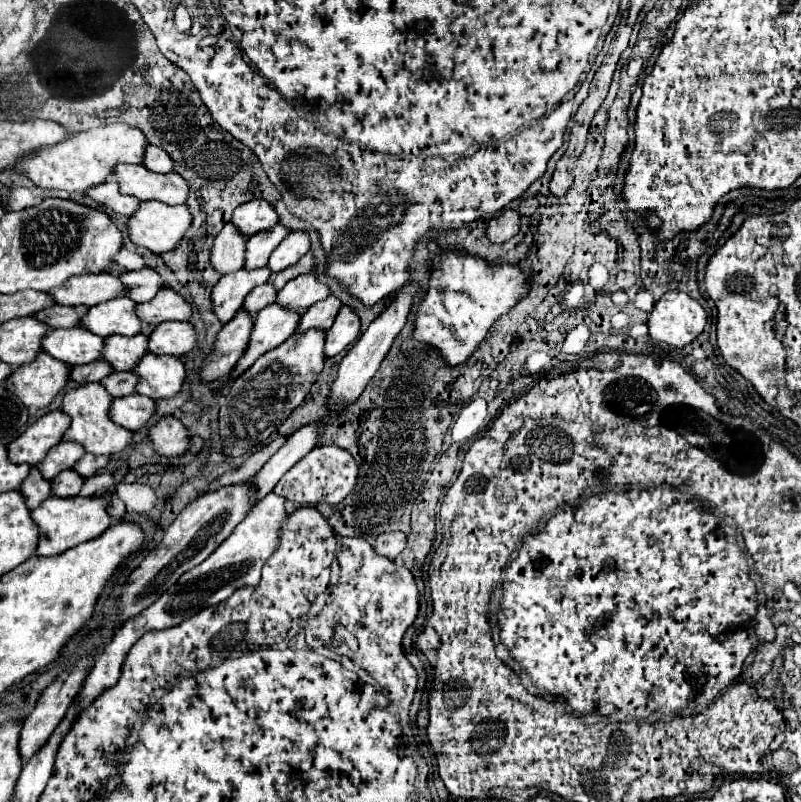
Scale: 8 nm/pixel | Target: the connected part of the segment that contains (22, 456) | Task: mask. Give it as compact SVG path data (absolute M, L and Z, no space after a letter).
M51 411L43 415L33 425L29 425L23 435L9 443L7 451L11 461L37 465L39 461L43 461L47 451L63 439L63 433L69 429L69 425L71 417L67 417L67 413L63 411Z

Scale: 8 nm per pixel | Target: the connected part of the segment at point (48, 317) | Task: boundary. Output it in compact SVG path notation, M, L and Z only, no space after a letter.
M53 305L49 309L43 309L41 313L37 313L35 317L43 323L47 323L53 329L67 329L67 327L77 327L79 321L87 315L87 307L79 305L79 307L63 307L63 305Z

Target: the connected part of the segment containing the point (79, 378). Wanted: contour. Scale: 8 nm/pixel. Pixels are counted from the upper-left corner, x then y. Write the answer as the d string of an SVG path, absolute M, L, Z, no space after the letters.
M103 359L85 363L85 365L75 365L75 367L71 369L71 377L73 377L73 381L77 381L77 383L101 381L103 377L109 377L111 373L113 373L113 371L111 371L111 365L107 365L107 361L103 361Z

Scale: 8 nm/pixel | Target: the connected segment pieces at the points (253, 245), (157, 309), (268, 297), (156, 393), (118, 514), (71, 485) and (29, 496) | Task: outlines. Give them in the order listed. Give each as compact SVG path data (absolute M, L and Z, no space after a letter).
M275 225L263 233L255 233L255 237L249 237L247 241L247 261L245 267L247 269L255 269L255 267L265 267L269 261L269 255L273 253L273 249L289 235L285 225Z
M163 287L151 301L137 307L137 315L145 323L159 325L163 321L189 321L193 315L191 303L187 303L171 287Z
M267 281L259 287L255 287L247 297L245 297L245 303L243 303L243 309L249 311L251 315L257 315L265 305L273 303L277 297L277 289Z
M147 353L133 369L133 373L141 377L141 381L137 383L137 393L151 399L175 397L187 379L183 361L173 355Z
M109 493L111 503L109 503L109 513L115 517L115 521L121 521L125 517L125 503L117 497L117 493Z
M63 471L53 479L53 495L57 497L73 497L79 495L85 479L79 477L75 471Z
M31 467L29 477L21 485L21 493L27 501L29 509L37 509L47 497L51 497L51 481L41 477L37 467Z

